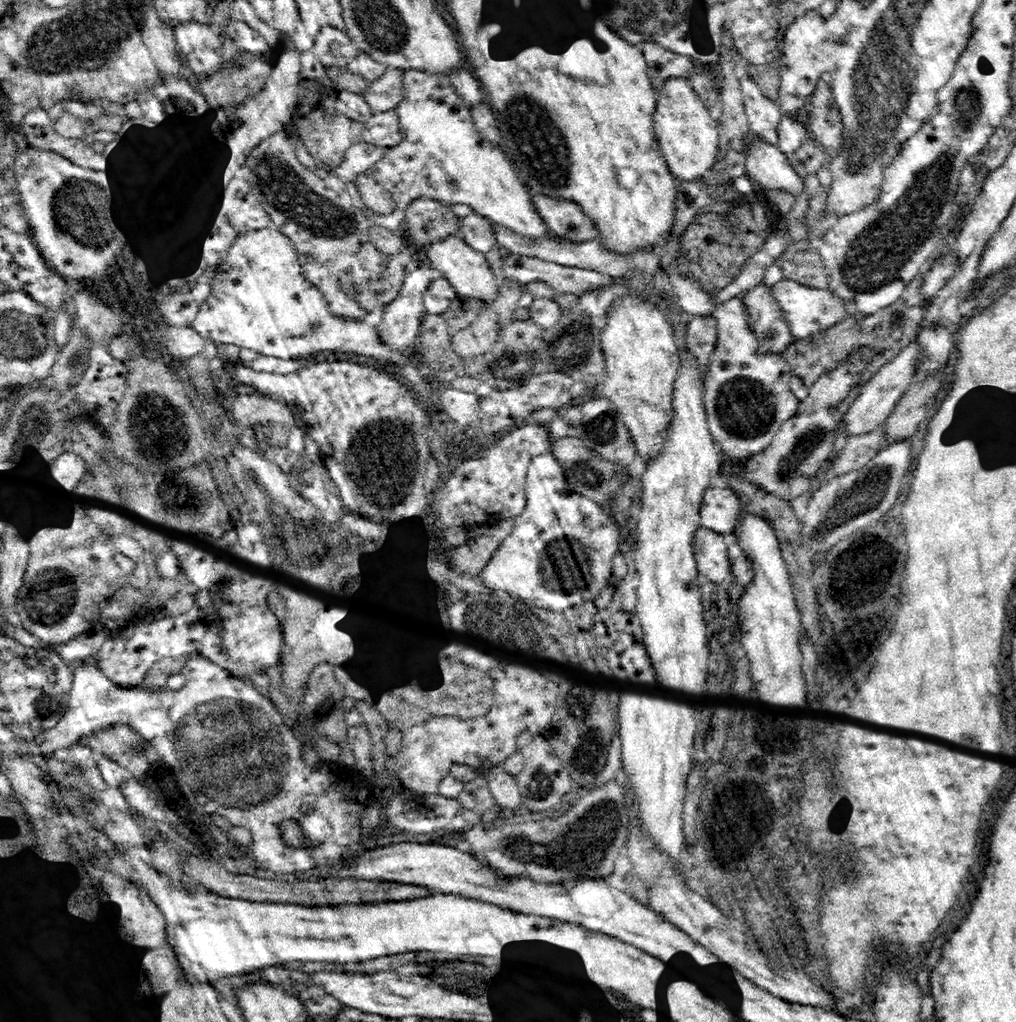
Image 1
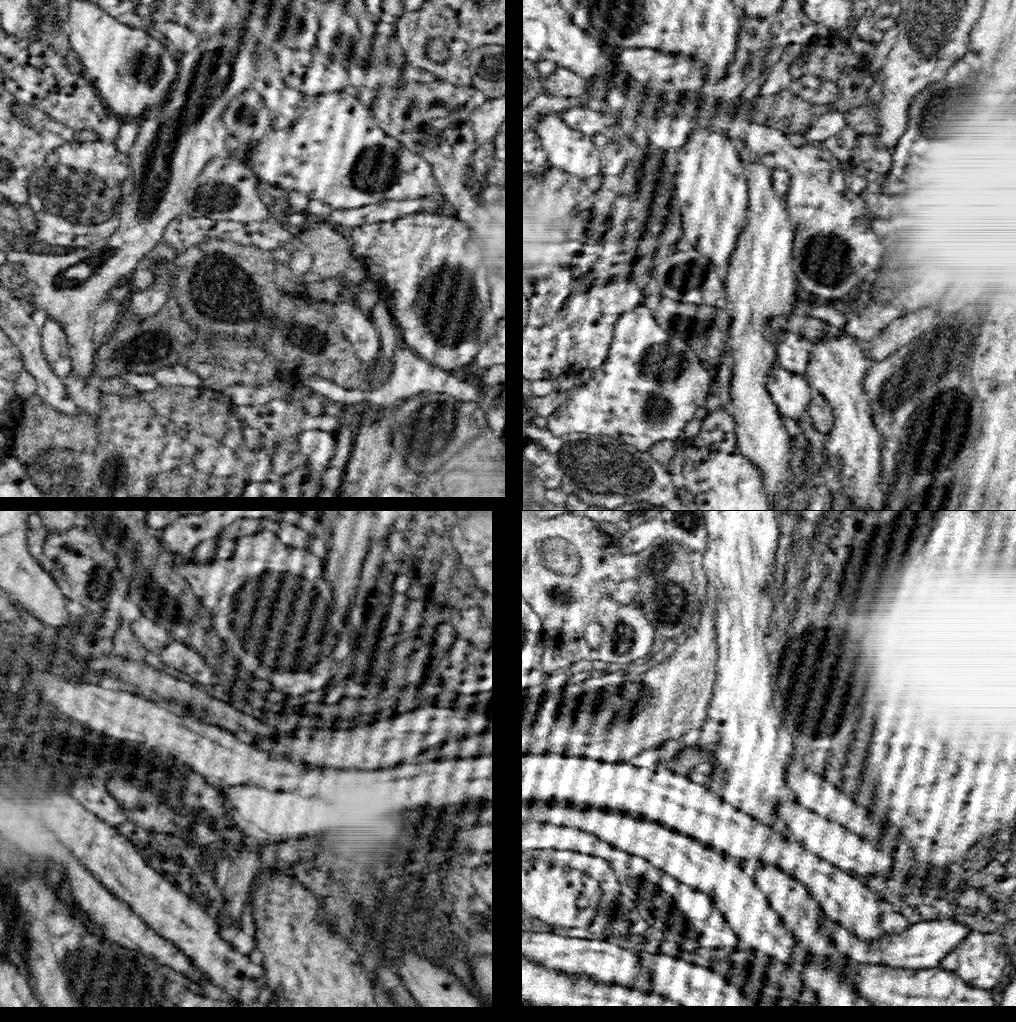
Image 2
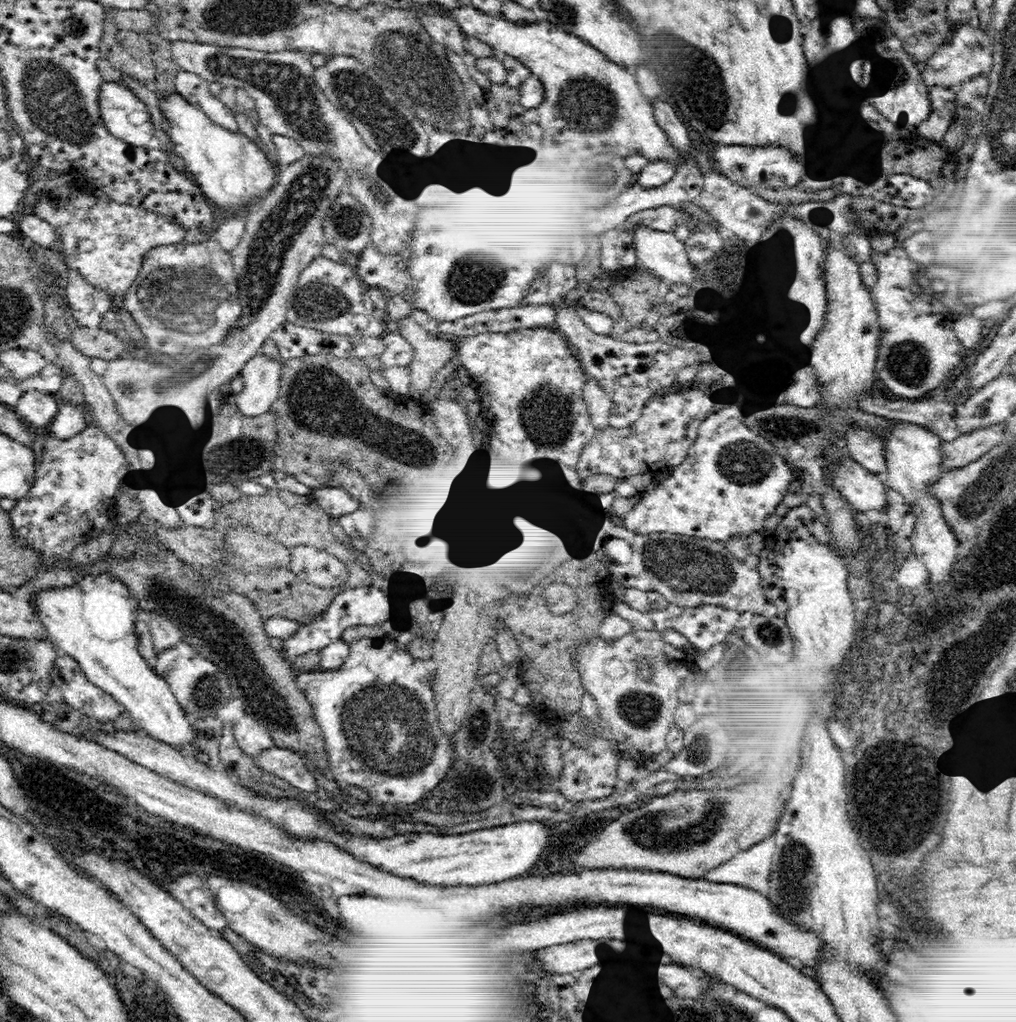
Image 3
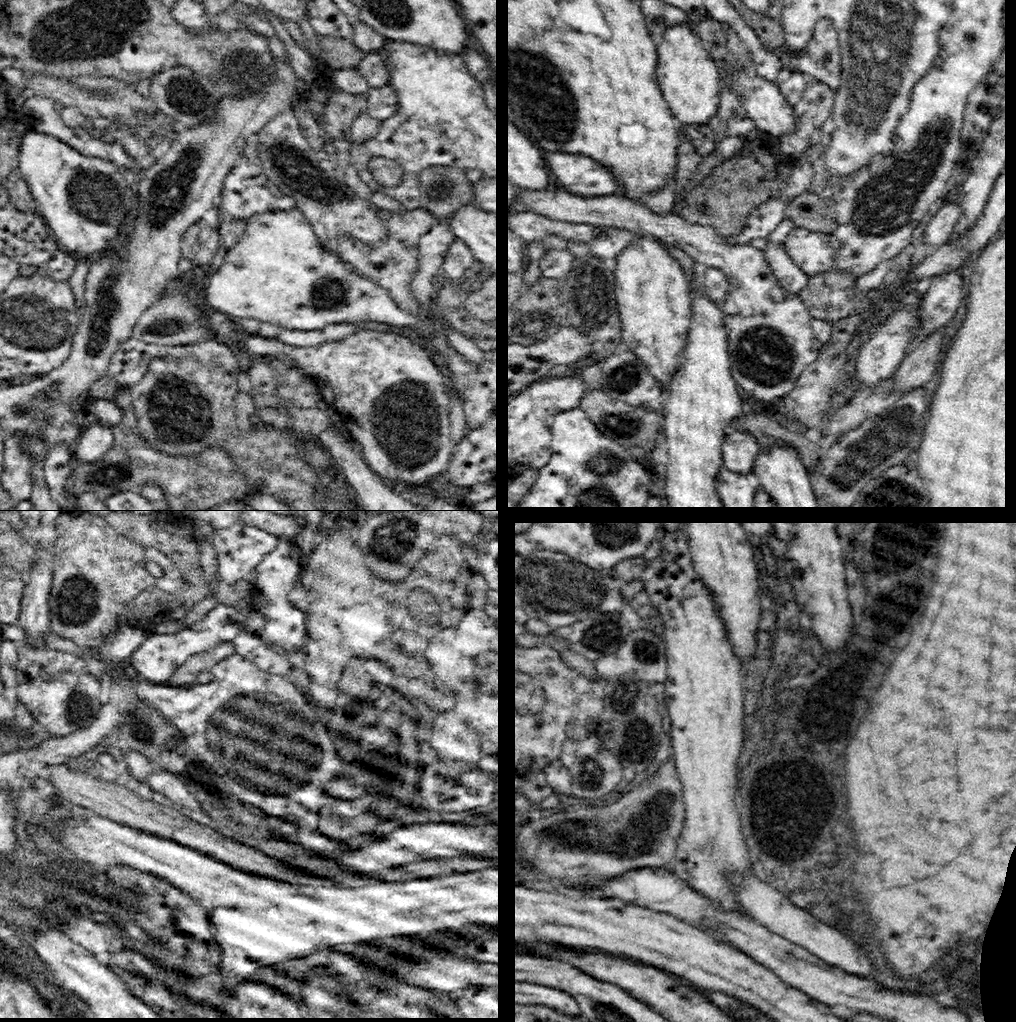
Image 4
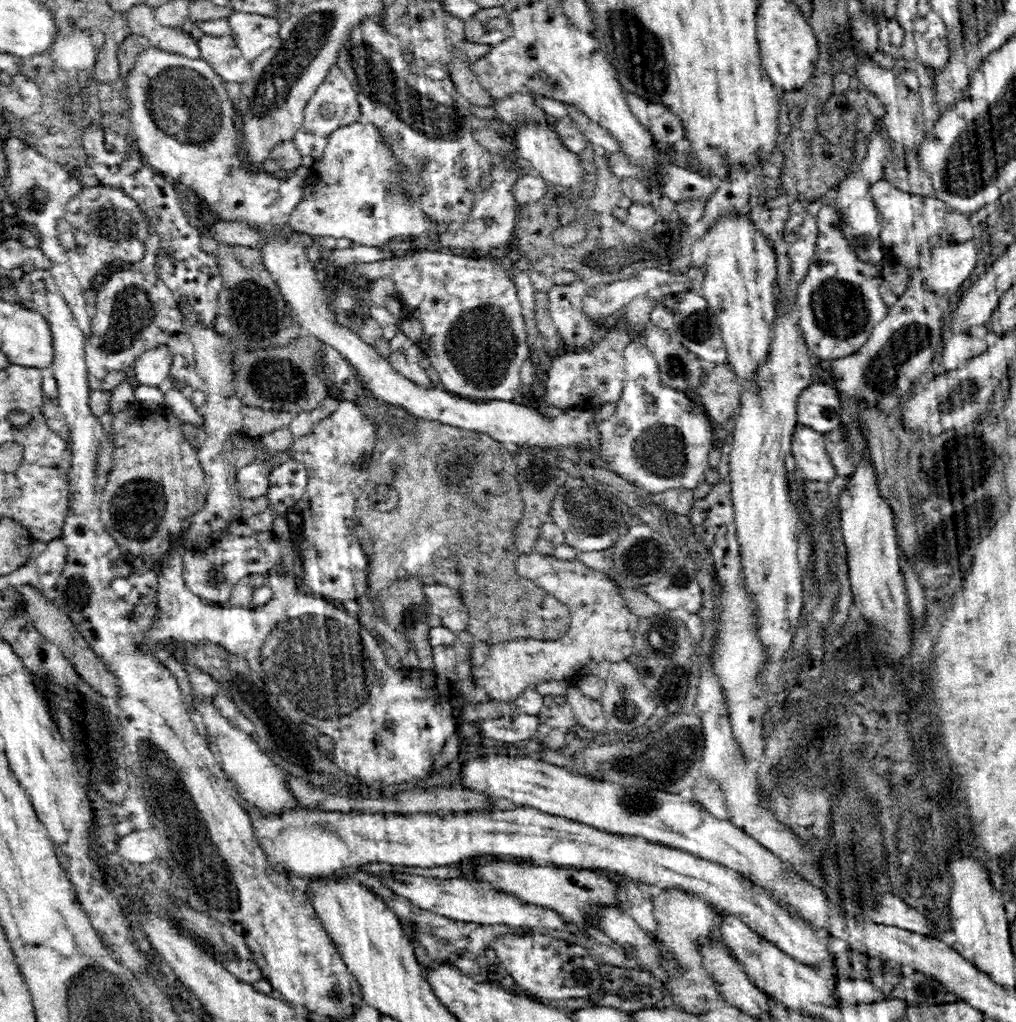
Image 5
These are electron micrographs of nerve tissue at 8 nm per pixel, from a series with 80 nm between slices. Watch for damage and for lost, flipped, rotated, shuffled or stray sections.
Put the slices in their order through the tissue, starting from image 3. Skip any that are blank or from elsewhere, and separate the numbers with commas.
3, 2, 4, 1, 5

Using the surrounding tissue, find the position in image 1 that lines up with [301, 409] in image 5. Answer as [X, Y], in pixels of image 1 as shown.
[204, 528]

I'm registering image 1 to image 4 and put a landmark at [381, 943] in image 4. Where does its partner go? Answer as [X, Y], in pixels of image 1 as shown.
[333, 965]

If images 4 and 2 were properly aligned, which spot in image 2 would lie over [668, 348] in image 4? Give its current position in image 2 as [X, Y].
[730, 249]

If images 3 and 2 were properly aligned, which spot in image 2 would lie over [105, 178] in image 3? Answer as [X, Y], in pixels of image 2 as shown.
[2, 74]

